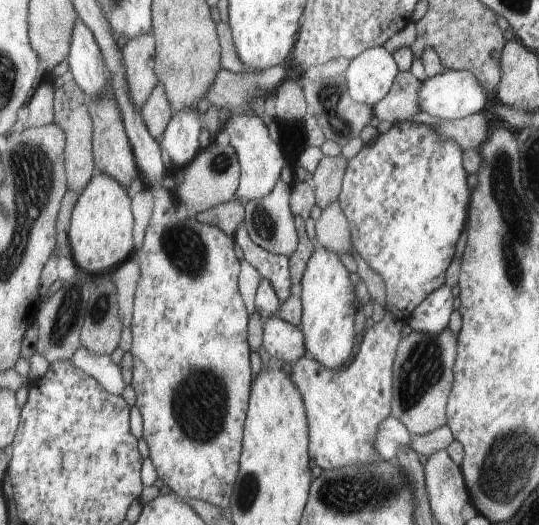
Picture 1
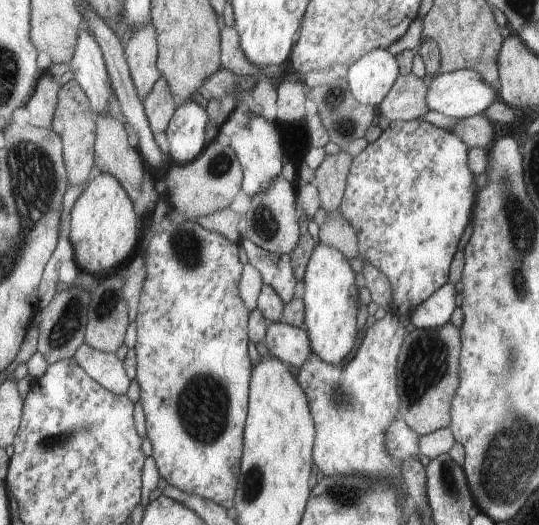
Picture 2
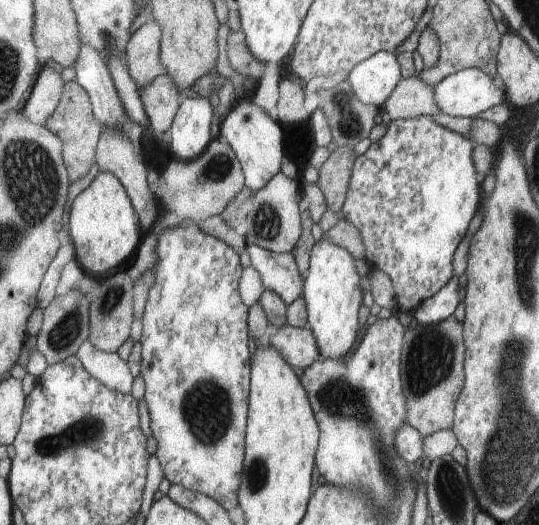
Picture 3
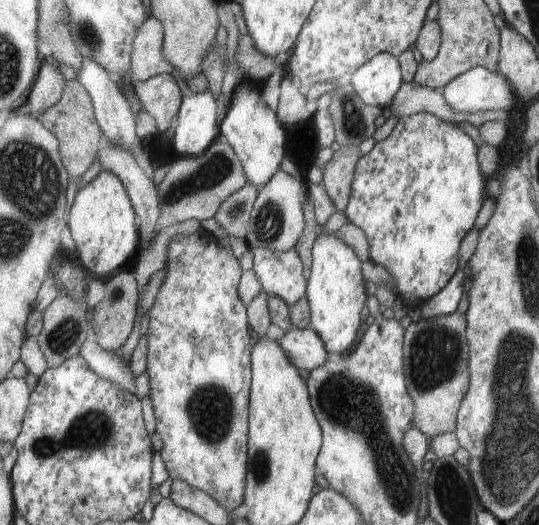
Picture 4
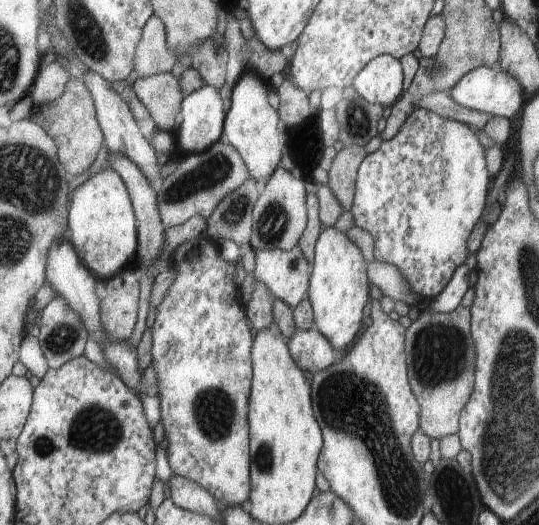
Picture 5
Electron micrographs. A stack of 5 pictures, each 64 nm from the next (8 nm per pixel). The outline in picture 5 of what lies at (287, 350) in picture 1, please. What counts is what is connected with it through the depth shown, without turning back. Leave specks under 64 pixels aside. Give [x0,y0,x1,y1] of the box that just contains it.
[288,328,339,372]

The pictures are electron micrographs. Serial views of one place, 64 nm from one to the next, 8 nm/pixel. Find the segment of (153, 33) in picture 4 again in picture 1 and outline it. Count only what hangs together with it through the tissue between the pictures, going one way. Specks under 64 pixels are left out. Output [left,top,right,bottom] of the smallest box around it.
[120,31,157,110]

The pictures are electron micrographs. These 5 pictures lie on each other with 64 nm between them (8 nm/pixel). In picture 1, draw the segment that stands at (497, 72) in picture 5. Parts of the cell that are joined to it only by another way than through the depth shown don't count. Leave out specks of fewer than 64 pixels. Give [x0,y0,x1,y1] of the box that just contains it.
[418,70,487,121]

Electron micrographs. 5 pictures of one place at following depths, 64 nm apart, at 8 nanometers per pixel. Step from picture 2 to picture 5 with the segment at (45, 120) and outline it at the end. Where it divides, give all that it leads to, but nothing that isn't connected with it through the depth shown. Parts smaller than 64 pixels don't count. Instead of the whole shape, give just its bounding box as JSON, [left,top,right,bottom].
[29,59,69,106]

